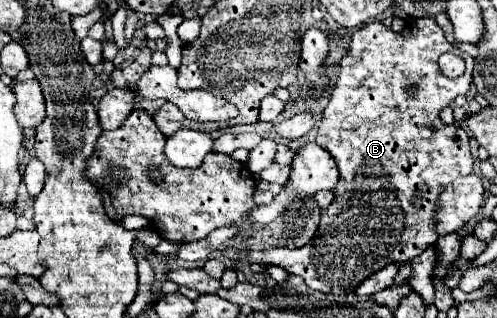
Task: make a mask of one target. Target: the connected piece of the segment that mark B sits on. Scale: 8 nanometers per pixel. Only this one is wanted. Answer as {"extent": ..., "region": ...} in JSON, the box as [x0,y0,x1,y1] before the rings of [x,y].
{"extent":[244,16,473,294],"region":[[[429,16],[413,20],[401,32],[393,32],[381,22],[371,22],[353,32],[349,52],[341,60],[337,84],[323,110],[315,140],[337,162],[341,178],[335,188],[335,200],[321,212],[319,228],[309,244],[297,250],[273,248],[269,252],[244,252],[249,262],[281,266],[289,274],[301,276],[305,284],[317,292],[351,294],[361,280],[369,278],[383,266],[395,260],[415,258],[427,246],[435,246],[439,234],[435,234],[433,222],[439,190],[443,190],[447,182],[473,172],[467,132],[447,126],[439,118],[439,112],[449,106],[455,96],[469,92],[473,58],[469,54],[461,54],[467,68],[457,80],[449,80],[437,66],[439,56],[445,52],[455,52],[455,48],[445,40],[439,24]]]}

